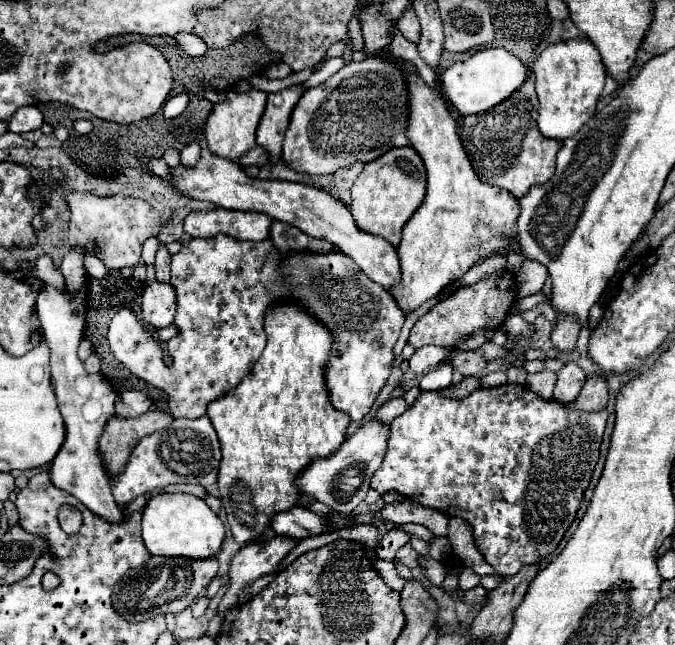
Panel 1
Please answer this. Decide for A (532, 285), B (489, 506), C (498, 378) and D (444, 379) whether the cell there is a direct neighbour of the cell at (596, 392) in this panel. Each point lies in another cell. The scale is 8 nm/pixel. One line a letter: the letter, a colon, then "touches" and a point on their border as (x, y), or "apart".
A: apart
B: touches (585, 411)
C: apart
D: apart

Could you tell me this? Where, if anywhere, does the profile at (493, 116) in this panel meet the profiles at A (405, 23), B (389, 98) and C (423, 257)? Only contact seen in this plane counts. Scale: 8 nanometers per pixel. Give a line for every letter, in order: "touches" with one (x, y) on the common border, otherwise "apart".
A: apart
B: apart
C: touches (476, 172)

